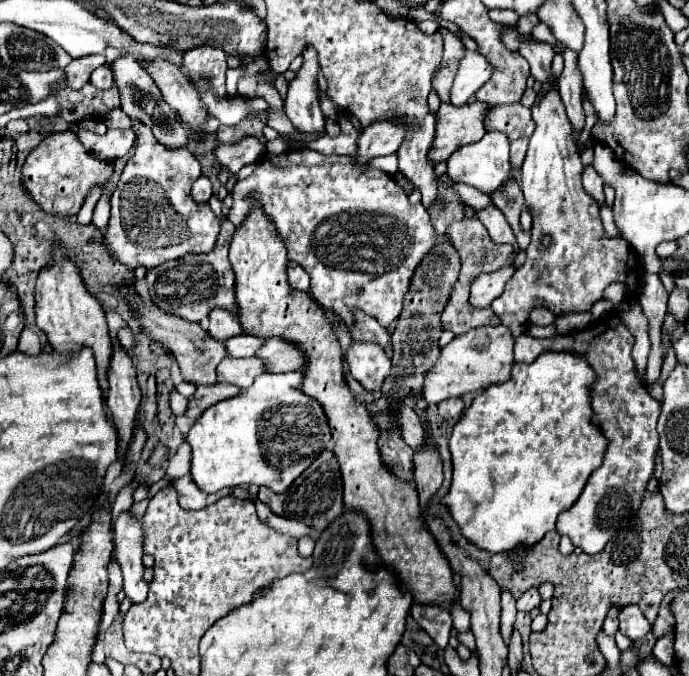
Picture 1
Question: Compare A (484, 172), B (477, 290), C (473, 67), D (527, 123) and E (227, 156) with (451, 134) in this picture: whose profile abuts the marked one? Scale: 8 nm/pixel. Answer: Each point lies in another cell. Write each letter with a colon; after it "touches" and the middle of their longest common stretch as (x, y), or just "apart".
A: touches (466, 144)
B: apart
C: touches (457, 105)
D: touches (483, 119)
E: apart

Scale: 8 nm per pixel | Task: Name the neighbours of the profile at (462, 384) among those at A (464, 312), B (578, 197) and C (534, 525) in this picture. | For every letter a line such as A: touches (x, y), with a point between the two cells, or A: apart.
A: touches (478, 326)
B: touches (508, 329)
C: touches (500, 382)

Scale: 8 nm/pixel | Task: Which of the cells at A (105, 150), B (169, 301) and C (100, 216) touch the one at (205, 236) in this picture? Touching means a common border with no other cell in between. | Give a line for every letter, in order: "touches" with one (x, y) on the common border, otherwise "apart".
A: touches (134, 139)
B: touches (192, 253)
C: touches (110, 209)

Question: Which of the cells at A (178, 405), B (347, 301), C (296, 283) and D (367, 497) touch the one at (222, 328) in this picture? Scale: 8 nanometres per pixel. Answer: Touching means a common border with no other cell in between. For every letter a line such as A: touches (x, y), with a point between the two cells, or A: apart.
A: apart
B: apart
C: apart
D: touches (239, 322)

